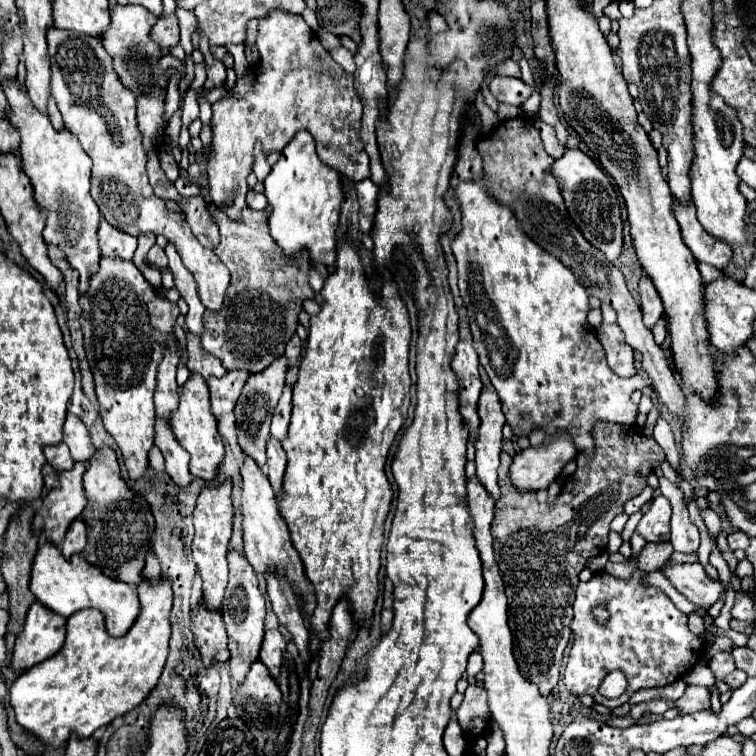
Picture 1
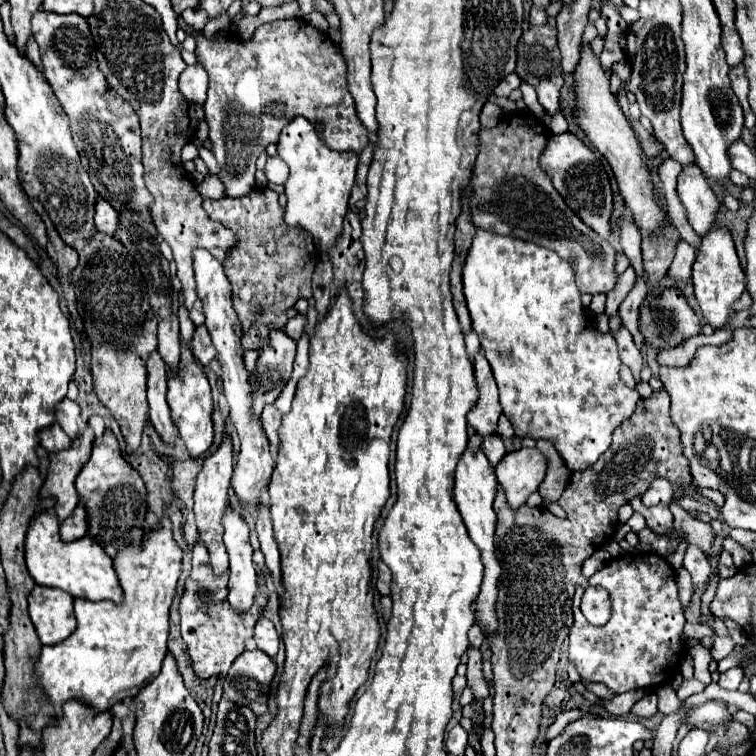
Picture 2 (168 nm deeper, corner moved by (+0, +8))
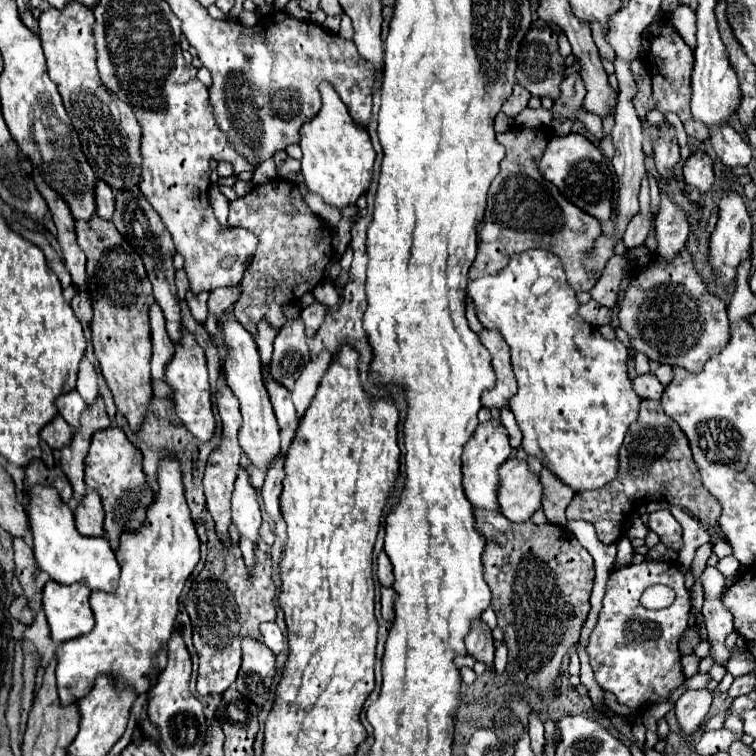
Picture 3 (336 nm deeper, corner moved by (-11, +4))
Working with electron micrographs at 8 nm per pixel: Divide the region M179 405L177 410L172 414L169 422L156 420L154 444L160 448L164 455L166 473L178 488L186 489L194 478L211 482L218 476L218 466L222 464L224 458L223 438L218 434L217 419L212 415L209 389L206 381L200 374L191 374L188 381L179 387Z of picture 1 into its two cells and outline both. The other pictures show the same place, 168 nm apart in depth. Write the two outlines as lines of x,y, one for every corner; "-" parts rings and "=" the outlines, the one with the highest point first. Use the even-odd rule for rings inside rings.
191,374
179,387
179,405
169,420
174,437
190,455
189,469
194,478
211,482
218,476
218,466
224,458
223,438
218,434
217,419
212,415
209,389
200,374
=
156,420
154,444
164,455
166,473
171,482
178,488
189,488
194,481
189,469
190,455
180,446
167,421

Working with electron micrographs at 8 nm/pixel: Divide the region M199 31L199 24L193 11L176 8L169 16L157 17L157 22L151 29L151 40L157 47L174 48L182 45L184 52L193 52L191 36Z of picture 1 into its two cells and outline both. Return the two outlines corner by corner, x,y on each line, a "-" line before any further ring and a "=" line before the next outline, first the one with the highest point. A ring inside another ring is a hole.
176,8
175,15
179,22
179,37
180,45
184,49
184,52
193,52
193,44
191,36
195,31
199,31
199,24
193,11
183,10
182,8
=
175,13
157,17
157,22
151,29
151,40
162,50
178,46
180,43
179,22

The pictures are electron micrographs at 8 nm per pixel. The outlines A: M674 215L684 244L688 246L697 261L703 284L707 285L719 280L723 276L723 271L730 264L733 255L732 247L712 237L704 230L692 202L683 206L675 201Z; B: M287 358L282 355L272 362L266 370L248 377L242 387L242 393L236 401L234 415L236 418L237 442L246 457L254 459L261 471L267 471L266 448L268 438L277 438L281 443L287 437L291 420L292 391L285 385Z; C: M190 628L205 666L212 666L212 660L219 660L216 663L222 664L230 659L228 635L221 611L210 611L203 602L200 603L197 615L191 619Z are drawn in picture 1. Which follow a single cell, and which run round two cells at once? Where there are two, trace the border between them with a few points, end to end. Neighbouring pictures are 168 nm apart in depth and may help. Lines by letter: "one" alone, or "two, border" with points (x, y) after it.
A: two, border (697, 263), (707, 263), (722, 271)
B: two, border (285, 385), (270, 420), (269, 434), (271, 436)
C: one

